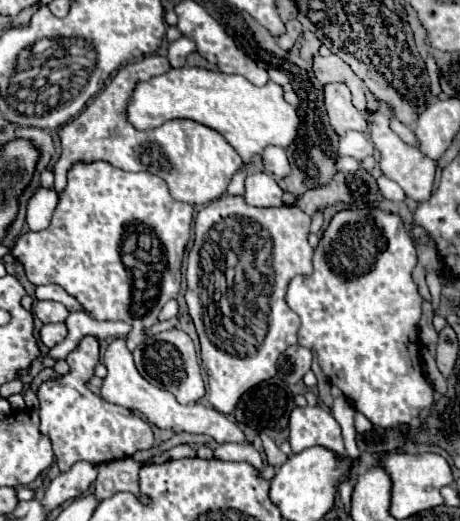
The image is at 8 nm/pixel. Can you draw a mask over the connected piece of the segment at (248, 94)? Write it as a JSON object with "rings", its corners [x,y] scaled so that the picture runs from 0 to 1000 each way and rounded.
{"rings":[[[413,127],[374,131],[352,146],[304,157],[287,192],[278,196],[278,226],[300,250],[343,246],[378,226],[413,226],[474,250],[530,307],[530,322],[509,334],[496,357],[500,372],[530,369],[535,322],[548,299],[570,296],[578,280],[626,284],[639,276],[648,257],[648,215],[617,192],[613,165],[596,157],[583,157],[578,165],[552,165],[517,142],[483,142]]]}

